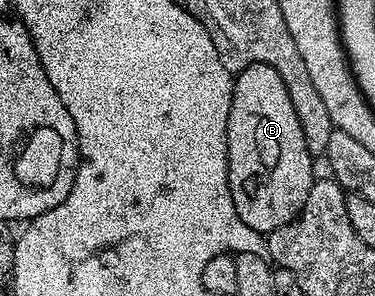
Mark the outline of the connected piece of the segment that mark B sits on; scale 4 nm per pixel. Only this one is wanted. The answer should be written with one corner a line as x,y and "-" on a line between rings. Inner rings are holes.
256,63
236,72
231,113
227,117
227,161
229,188
231,201
235,201
235,213
239,213
239,217
247,221
251,229
262,233
274,231
279,229
279,225
287,225
287,221
291,221
303,209
307,193
311,193
311,185
315,181
315,157
307,149
303,125
299,125
299,117
295,117
295,105
291,105
287,85
283,85
283,77
279,77
279,73
271,69
271,65

